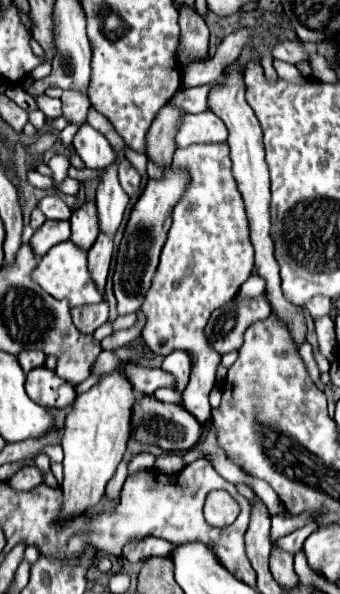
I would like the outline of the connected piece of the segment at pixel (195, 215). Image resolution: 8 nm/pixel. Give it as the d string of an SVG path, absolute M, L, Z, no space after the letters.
M193 144L189 148L181 148L173 156L173 166L187 168L191 172L191 184L185 196L179 200L179 204L173 210L173 226L163 246L157 274L141 306L141 310L147 316L147 324L141 336L157 356L167 356L173 350L185 350L191 356L193 368L191 368L189 384L183 392L183 406L199 422L205 422L211 416L209 392L215 384L215 370L221 362L221 356L213 352L213 348L205 340L205 324L211 312L217 310L221 304L227 304L229 300L233 300L241 284L249 278L253 270L253 246L249 242L249 222L245 216L243 200L231 174L229 146L227 144Z

